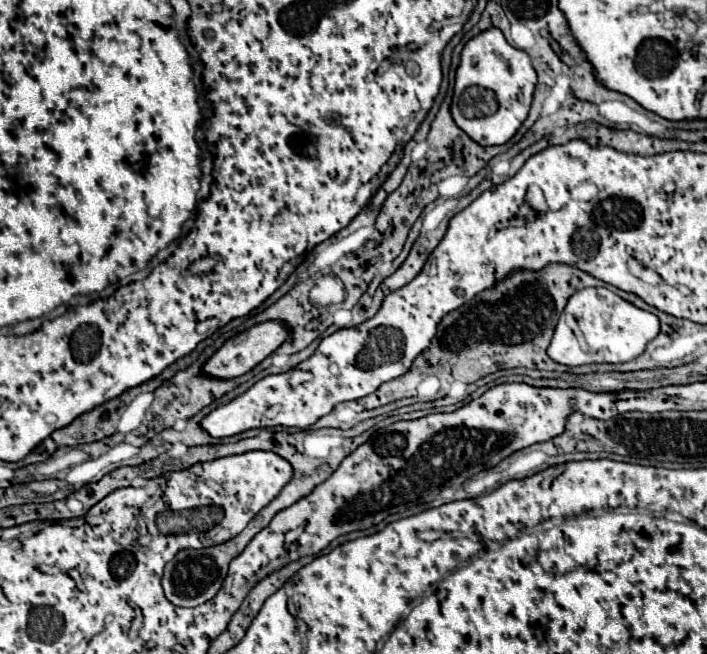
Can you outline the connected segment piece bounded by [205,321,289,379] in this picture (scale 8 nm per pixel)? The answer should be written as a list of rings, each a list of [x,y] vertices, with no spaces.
[[[265,321],[259,325],[253,325],[251,329],[227,339],[227,343],[205,363],[207,375],[217,375],[217,379],[233,379],[249,369],[253,369],[257,363],[261,363],[265,357],[269,357],[275,349],[279,349],[289,335],[289,329],[279,321]]]

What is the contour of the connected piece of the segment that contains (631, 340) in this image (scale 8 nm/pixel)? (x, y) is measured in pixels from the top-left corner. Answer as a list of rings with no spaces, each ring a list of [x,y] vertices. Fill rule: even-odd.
[[[585,287],[575,291],[555,327],[547,355],[561,365],[579,367],[591,363],[627,363],[639,357],[647,343],[659,335],[657,315],[621,299],[607,287]]]

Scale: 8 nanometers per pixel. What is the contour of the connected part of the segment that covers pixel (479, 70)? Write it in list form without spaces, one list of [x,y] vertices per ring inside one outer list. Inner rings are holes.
[[[495,27],[487,29],[477,37],[473,37],[461,53],[453,105],[451,105],[453,119],[479,145],[485,147],[503,145],[519,131],[519,127],[527,119],[535,85],[537,85],[537,73],[531,65],[529,55],[521,49],[511,47],[499,29]],[[471,89],[473,89],[473,99],[471,99]],[[487,93],[493,93],[495,101],[491,101],[491,95]],[[477,97],[481,103],[475,101]]]

